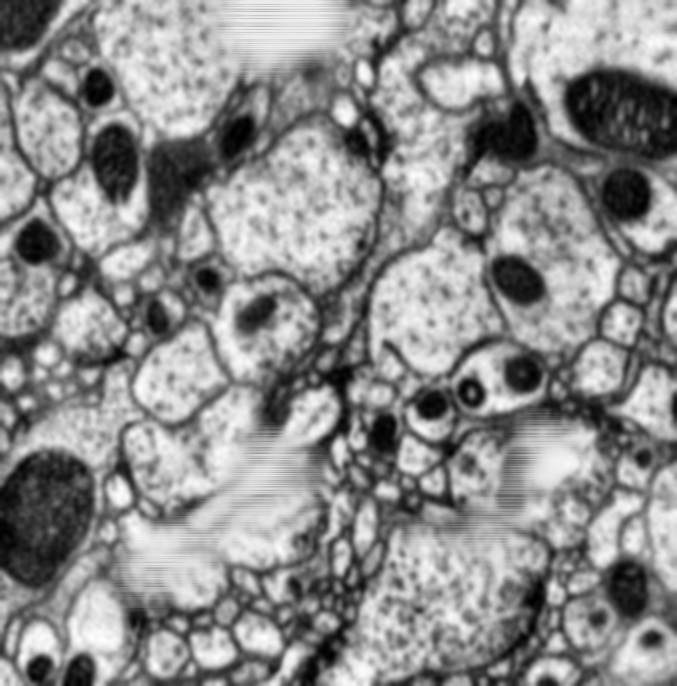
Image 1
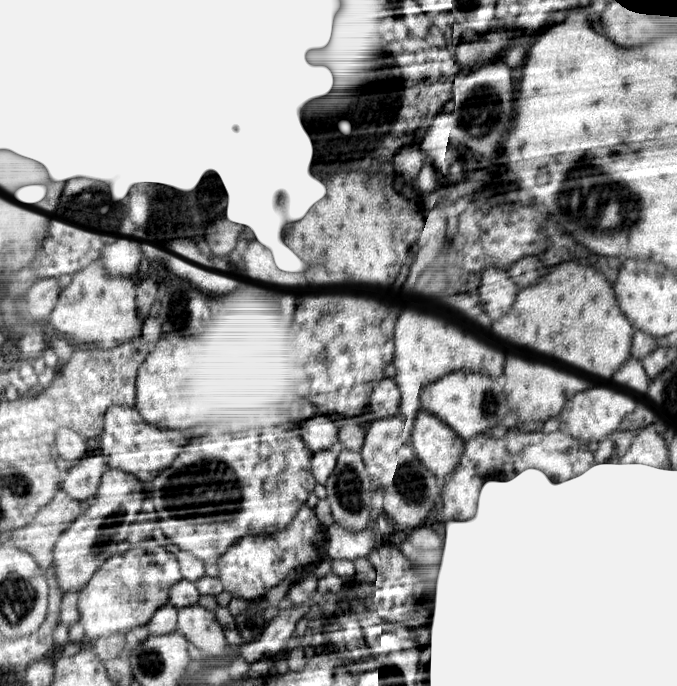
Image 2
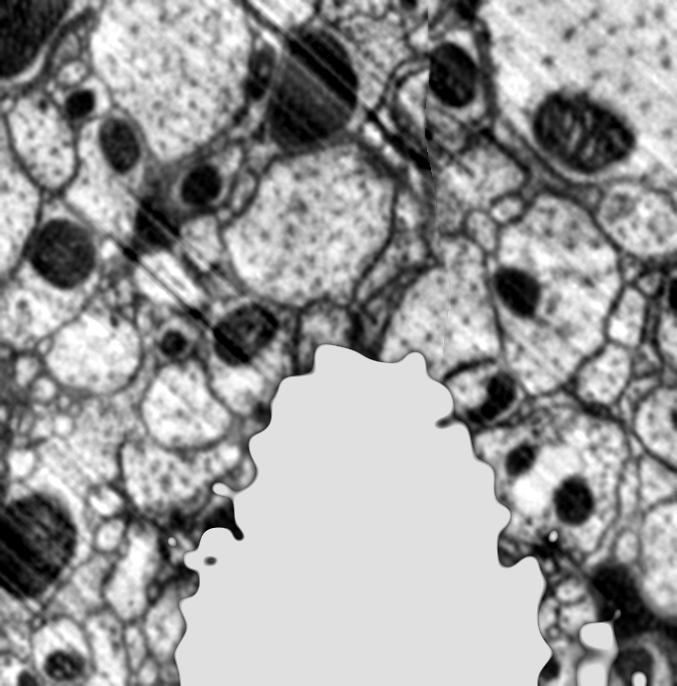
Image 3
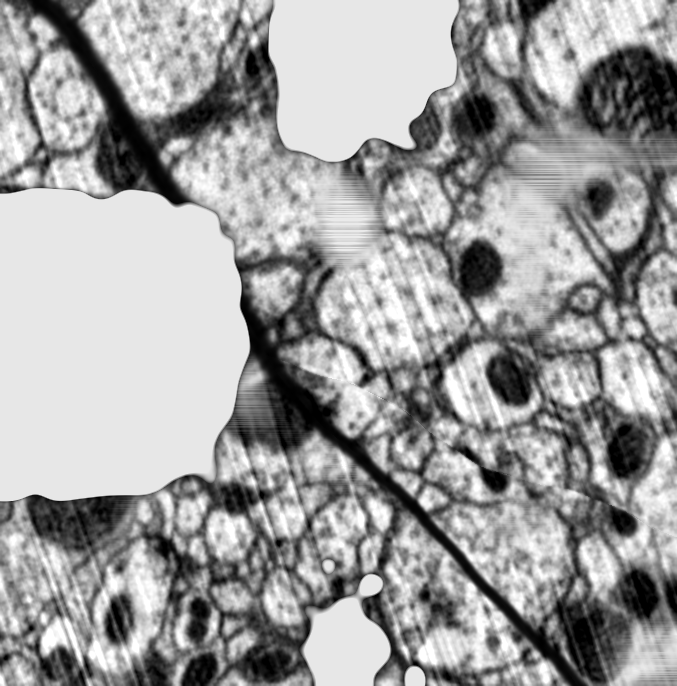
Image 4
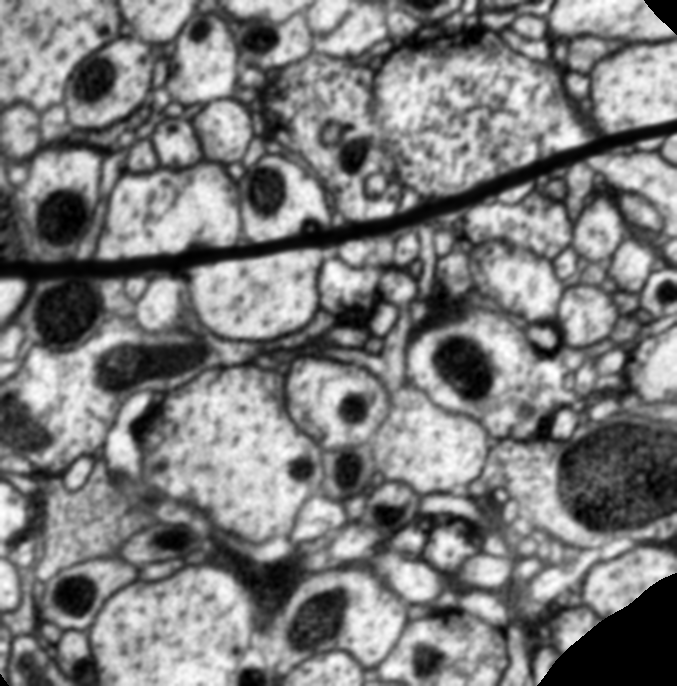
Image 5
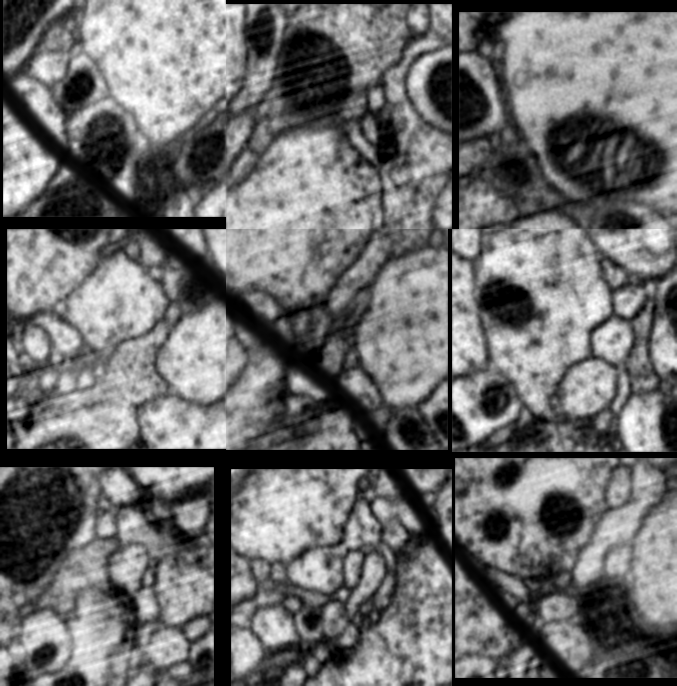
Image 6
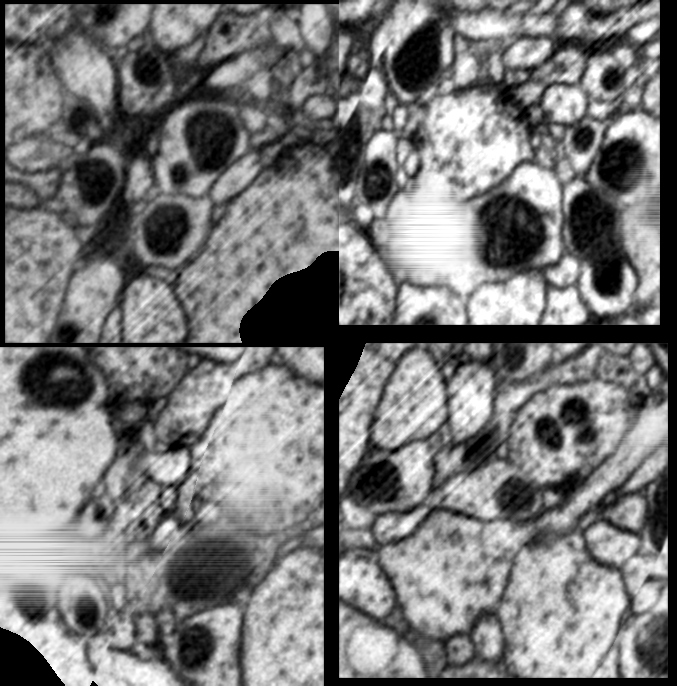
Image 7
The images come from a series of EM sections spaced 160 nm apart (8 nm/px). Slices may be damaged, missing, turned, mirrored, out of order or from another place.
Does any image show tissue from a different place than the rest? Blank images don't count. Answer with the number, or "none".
none

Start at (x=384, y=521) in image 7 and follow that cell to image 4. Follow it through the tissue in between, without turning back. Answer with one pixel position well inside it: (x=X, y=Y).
(x=570, y=332)

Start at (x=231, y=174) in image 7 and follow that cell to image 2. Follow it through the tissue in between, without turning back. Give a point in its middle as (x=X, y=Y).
(x=42, y=298)

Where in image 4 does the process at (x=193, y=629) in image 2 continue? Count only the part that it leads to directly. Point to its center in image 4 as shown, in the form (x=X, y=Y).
(x=285, y=600)

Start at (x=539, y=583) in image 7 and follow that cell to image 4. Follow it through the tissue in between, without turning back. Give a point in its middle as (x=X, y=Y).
(x=393, y=295)

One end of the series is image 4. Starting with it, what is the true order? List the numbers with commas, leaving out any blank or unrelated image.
4, 5, 1, 6, 3, 2, 7

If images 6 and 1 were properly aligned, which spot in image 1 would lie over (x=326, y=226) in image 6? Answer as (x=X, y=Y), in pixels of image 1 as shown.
(x=334, y=222)

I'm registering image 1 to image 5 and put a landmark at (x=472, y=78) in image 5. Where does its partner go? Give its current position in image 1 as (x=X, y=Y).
(x=501, y=603)

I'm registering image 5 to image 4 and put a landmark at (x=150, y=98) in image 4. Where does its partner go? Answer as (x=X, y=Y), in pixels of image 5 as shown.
(x=221, y=611)

